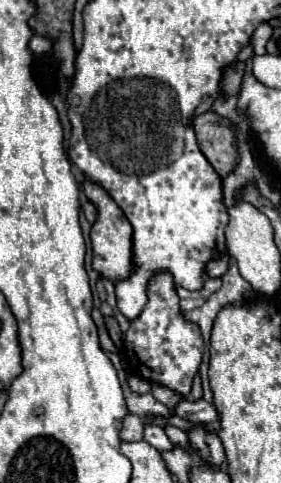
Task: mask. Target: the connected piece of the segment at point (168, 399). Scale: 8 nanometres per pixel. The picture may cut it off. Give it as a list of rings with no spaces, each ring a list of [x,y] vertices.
[[[155,382],[152,383],[151,392],[156,400],[162,402],[168,407],[171,415],[174,415],[172,405],[178,404],[178,402],[180,402],[180,400],[183,398],[181,395],[175,393],[171,389]]]

